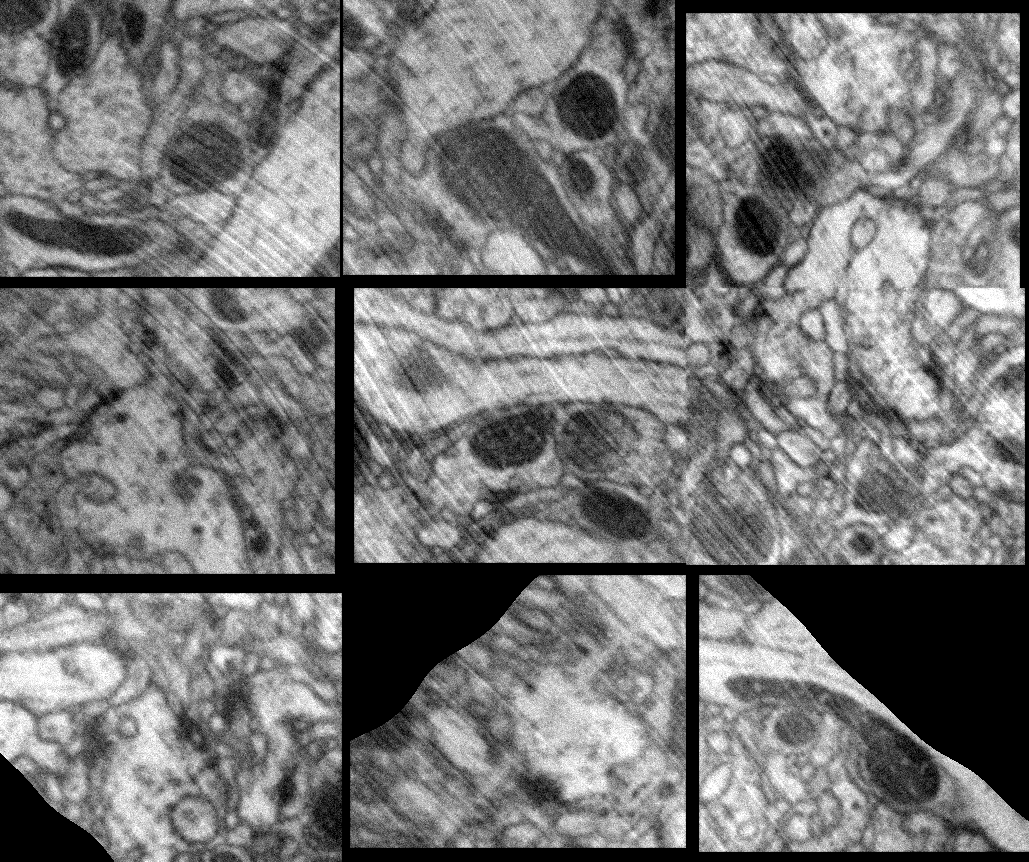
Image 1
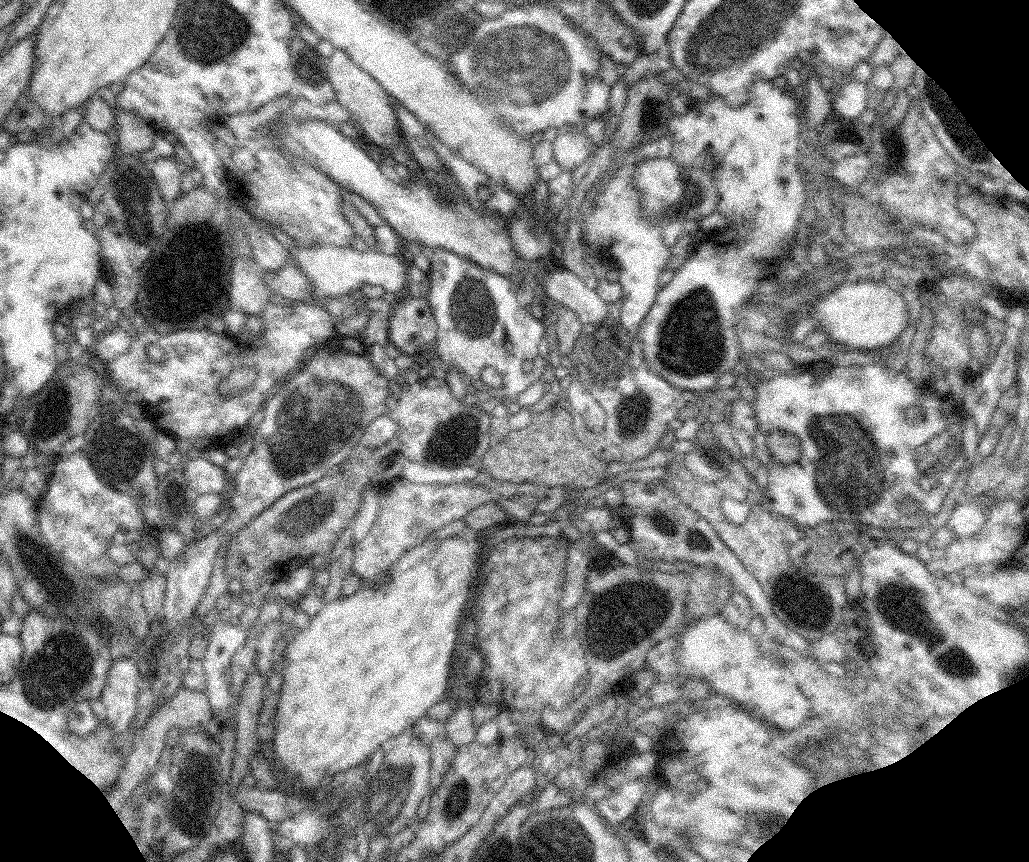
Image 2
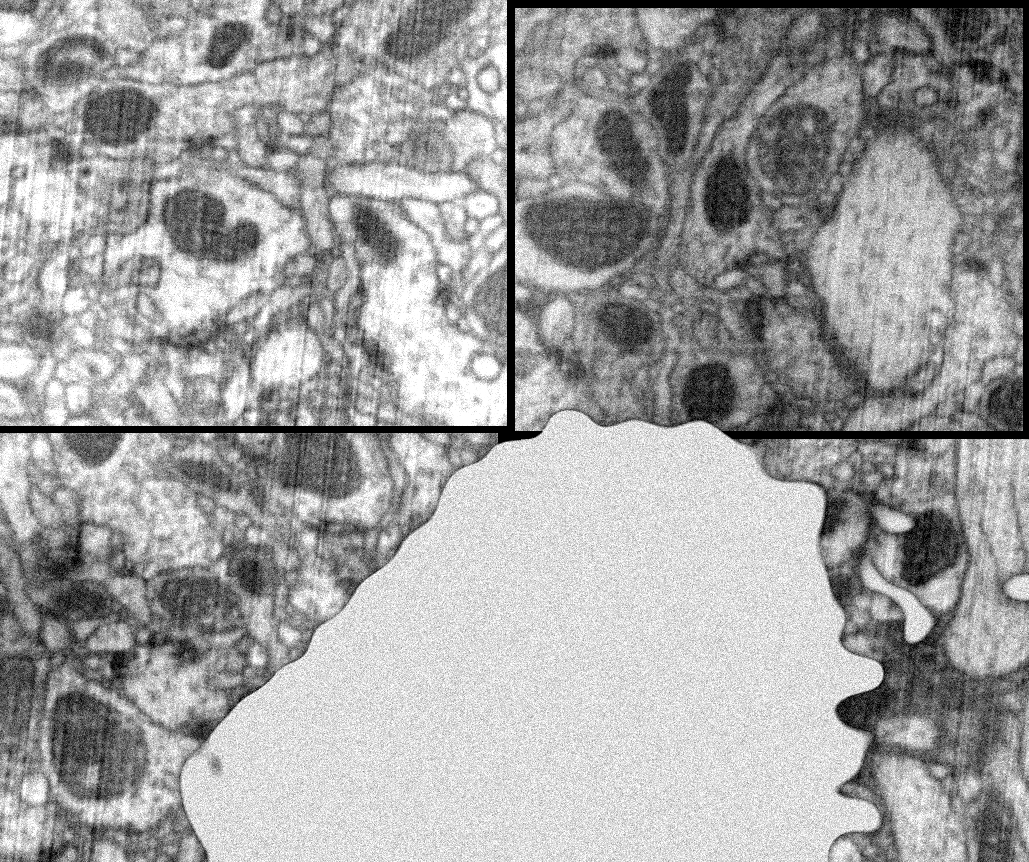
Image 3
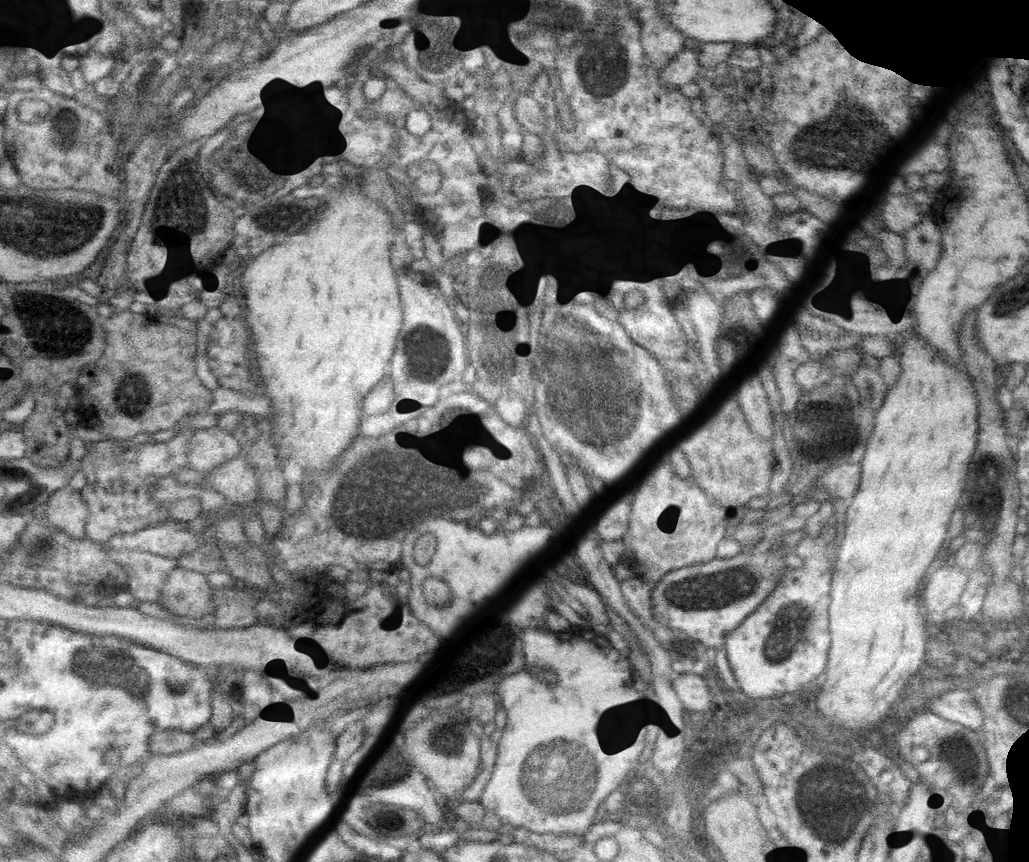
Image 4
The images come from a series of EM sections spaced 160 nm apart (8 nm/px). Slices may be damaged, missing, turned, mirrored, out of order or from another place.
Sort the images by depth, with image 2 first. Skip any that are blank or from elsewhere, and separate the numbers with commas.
2, 3, 4, 1

